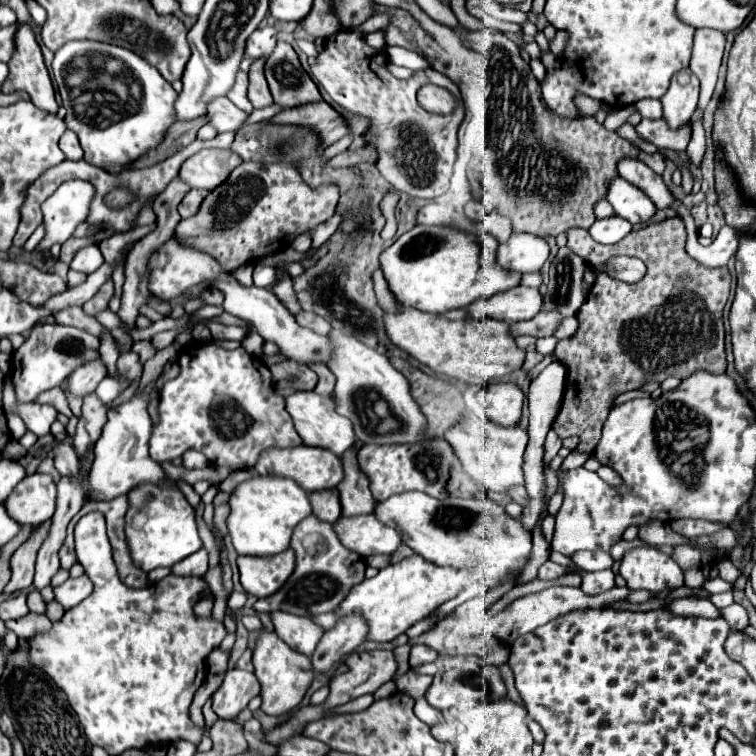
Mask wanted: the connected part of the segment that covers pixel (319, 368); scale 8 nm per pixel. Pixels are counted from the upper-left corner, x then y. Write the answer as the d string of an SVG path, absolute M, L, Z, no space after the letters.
M314 362L310 368L318 374L318 384L316 384L314 390L322 396L332 396L332 392L334 392L334 374L320 362Z

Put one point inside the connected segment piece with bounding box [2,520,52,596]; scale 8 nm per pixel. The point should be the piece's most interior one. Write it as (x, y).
(22, 562)

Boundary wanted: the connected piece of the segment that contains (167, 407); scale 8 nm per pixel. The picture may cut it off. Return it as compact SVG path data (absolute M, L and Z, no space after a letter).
M214 342L186 344L178 356L180 374L164 382L158 400L158 422L152 428L150 436L150 456L156 462L172 462L180 458L186 450L202 452L210 464L228 466L232 470L252 470L260 452L268 448L294 448L302 440L292 424L292 418L286 412L286 398L276 394L274 382L268 366L250 356L244 348L226 350Z

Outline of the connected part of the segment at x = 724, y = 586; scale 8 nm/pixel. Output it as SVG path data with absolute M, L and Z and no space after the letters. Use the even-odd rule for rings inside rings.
M708 578L708 580L704 582L704 588L706 588L710 594L718 594L718 592L728 592L728 590L732 590L734 586L732 586L730 582L722 580L722 578Z

